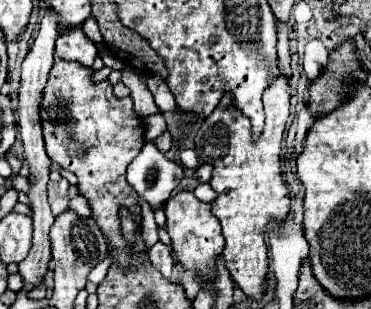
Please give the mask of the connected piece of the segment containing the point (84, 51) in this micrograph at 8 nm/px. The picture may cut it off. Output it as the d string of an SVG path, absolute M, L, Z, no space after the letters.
M71 28L71 30L61 32L55 54L57 54L57 58L63 58L67 62L79 62L81 66L91 68L97 58L97 48L83 34L81 28Z

